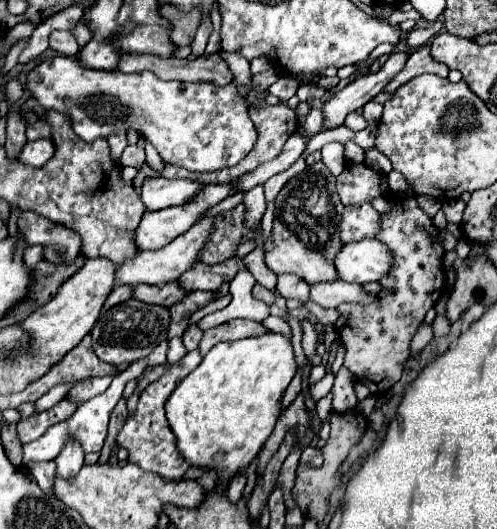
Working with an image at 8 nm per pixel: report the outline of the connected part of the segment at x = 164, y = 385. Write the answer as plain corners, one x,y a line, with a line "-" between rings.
199,350
189,352
181,362
171,364
169,370
155,382
151,382
139,396
139,404
137,410
133,414
127,416
123,428
117,434
117,444
121,448
129,450
129,462
137,464
139,468
147,470
147,472
157,472
161,474
165,480
181,480
183,474
187,472
189,464
185,464
185,460
181,460
181,454
177,452
177,444
175,444
175,436
173,430
169,428
167,416
165,416
165,400
171,396
173,388
189,374
193,372
197,366
201,364
201,354

